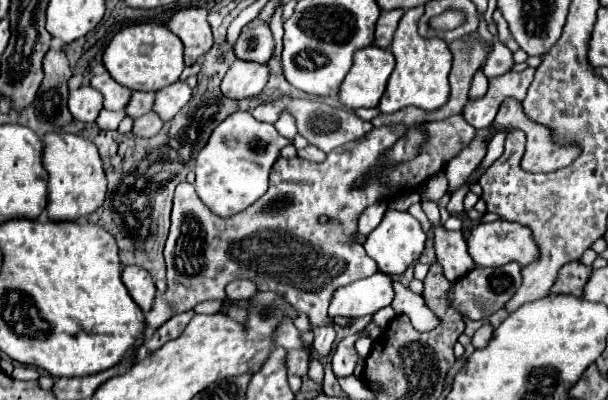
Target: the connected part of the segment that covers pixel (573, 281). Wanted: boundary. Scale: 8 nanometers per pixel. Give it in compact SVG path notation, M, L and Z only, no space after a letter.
M581 260L575 262L567 262L557 276L557 282L553 284L551 292L553 294L573 294L573 296L581 296L583 294L583 286L591 276L591 268L585 266Z

